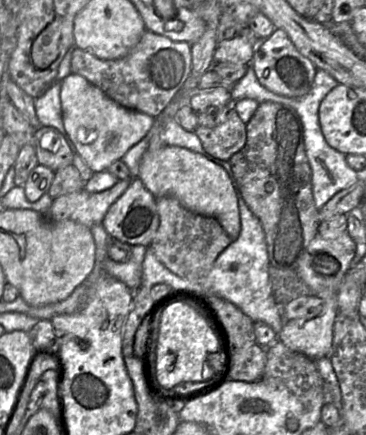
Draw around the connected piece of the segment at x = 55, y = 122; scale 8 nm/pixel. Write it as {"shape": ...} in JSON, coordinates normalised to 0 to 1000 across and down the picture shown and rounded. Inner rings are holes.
{"shape":[[[158,186],[150,189],[117,218],[96,225],[93,244],[98,267],[109,290],[131,290],[156,297],[178,320],[197,354],[213,354],[197,322],[172,290],[164,211],[167,189]]]}

